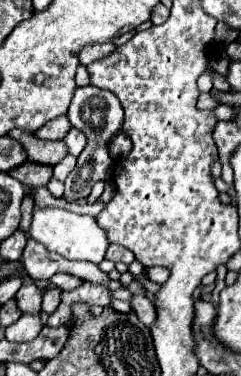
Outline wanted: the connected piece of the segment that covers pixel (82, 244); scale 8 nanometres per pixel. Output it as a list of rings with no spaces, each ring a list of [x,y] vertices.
[[[34,207],[34,217],[30,225],[30,237],[40,241],[42,245],[48,247],[48,251],[54,251],[70,261],[92,261],[100,263],[106,255],[106,249],[110,245],[106,231],[98,227],[96,217],[92,215],[78,215],[60,207],[46,207],[38,209]]]

